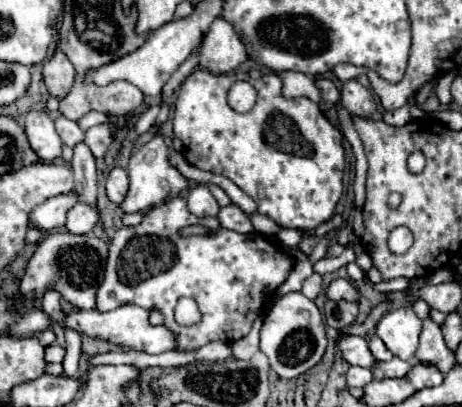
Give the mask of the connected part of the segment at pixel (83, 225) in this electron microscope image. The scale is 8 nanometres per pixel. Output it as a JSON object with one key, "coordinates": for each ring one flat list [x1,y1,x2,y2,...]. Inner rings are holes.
{"coordinates":[[76,203,70,211,68,211,68,221,66,221,66,229,70,233,90,233,96,225,100,223,100,211,92,205,80,205]]}

